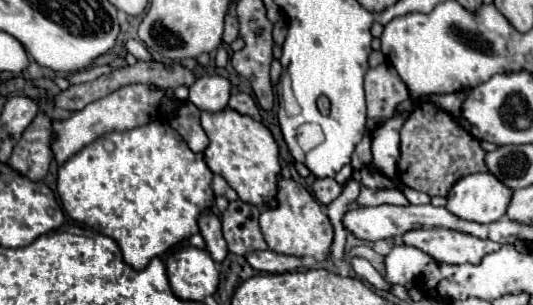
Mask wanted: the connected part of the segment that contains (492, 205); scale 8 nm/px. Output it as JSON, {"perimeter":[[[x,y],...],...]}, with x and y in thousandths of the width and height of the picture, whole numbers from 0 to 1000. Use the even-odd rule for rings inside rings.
{"perimeter":[[[921,564],[880,570],[839,636],[839,689],[872,721],[917,734],[947,708],[959,643],[962,623]]]}

